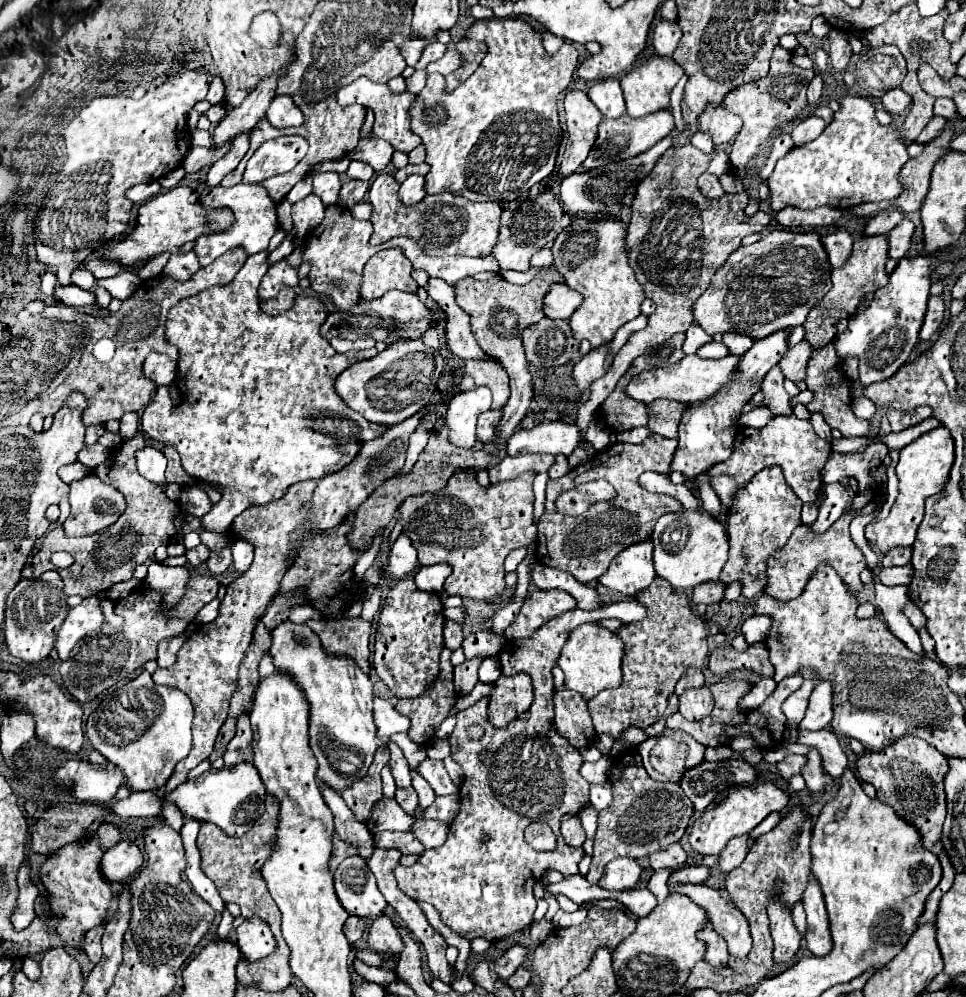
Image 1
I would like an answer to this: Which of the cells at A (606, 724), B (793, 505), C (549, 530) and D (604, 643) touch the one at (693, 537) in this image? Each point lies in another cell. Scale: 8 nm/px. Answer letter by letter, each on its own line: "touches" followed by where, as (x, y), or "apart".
A: touches (671, 586)
B: touches (727, 558)
C: touches (660, 517)
D: apart

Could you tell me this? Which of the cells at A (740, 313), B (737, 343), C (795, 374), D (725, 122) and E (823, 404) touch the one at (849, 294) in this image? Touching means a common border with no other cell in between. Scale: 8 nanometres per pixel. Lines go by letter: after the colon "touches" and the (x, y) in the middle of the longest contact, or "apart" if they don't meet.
A: touches (823, 296)
B: apart
C: touches (809, 344)
D: apart
E: touches (824, 345)

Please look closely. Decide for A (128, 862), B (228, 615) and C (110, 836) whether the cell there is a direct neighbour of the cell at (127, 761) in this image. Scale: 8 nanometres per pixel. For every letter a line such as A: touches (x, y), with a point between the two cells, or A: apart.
A: apart
B: touches (192, 717)
C: apart

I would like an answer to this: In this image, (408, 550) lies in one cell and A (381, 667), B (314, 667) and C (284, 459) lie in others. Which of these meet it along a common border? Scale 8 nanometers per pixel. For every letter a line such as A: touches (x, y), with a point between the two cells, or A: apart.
A: touches (405, 576)
B: apart
C: apart

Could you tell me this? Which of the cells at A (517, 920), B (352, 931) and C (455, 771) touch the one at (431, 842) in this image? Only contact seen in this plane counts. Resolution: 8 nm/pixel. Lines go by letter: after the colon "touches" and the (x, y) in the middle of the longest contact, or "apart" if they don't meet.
A: touches (443, 842)
B: apart
C: apart

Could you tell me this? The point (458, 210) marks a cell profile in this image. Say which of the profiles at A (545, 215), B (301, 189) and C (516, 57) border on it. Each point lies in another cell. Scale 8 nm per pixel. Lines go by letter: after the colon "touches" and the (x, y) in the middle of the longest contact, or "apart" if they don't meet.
A: touches (499, 231)
B: apart
C: touches (464, 197)

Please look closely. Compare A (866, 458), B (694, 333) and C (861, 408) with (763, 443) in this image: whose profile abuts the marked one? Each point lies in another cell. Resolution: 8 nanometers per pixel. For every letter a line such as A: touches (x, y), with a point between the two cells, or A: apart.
A: touches (823, 468)
B: apart
C: apart

